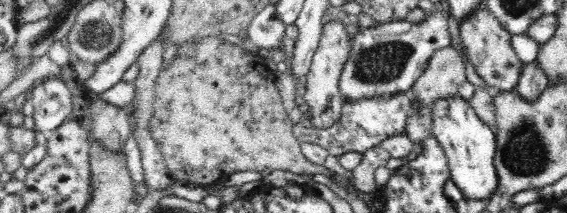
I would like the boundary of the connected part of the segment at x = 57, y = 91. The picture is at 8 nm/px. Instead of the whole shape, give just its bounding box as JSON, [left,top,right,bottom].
[28,78,71,134]

